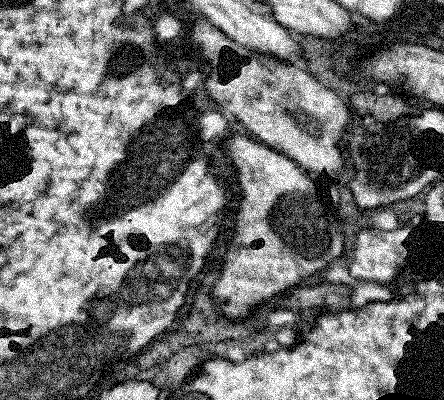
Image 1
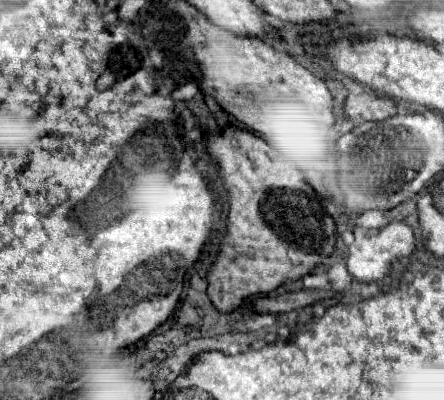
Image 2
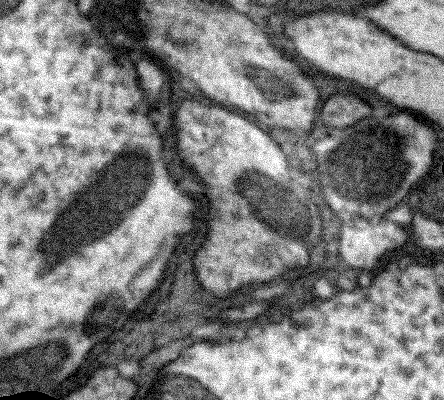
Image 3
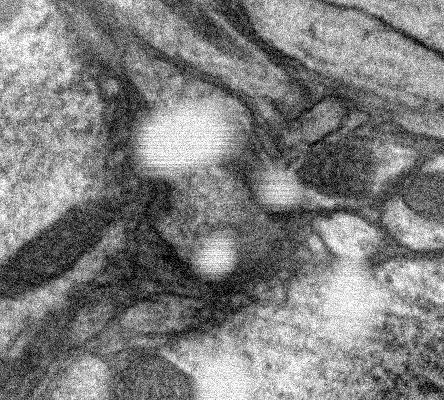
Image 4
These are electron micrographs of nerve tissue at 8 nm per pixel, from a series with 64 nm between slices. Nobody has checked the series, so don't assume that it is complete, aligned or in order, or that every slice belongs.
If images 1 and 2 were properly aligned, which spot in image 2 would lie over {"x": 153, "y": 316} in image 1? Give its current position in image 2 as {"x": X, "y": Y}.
{"x": 153, "y": 316}

